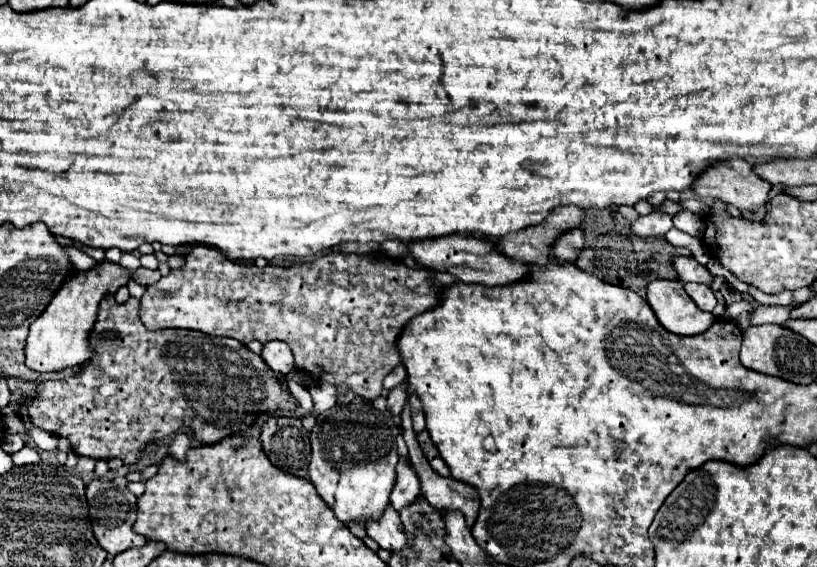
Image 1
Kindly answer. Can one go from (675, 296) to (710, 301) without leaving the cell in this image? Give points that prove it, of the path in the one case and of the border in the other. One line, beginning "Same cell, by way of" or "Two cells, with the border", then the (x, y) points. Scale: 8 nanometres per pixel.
Two cells, with the border (684, 283), (684, 290), (693, 300), (693, 303), (696, 303), (698, 308), (712, 313)

